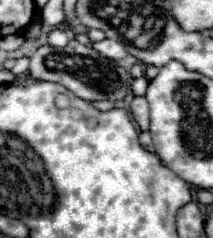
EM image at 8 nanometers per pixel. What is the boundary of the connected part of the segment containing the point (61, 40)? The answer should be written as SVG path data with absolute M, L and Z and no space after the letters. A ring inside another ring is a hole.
M61 27L53 29L53 31L47 35L47 39L49 39L49 45L51 45L51 47L65 47L65 45L69 43L69 37L67 37L65 29L61 29Z

